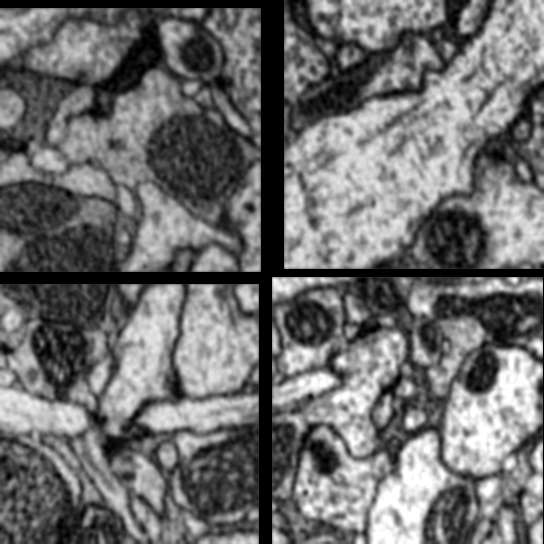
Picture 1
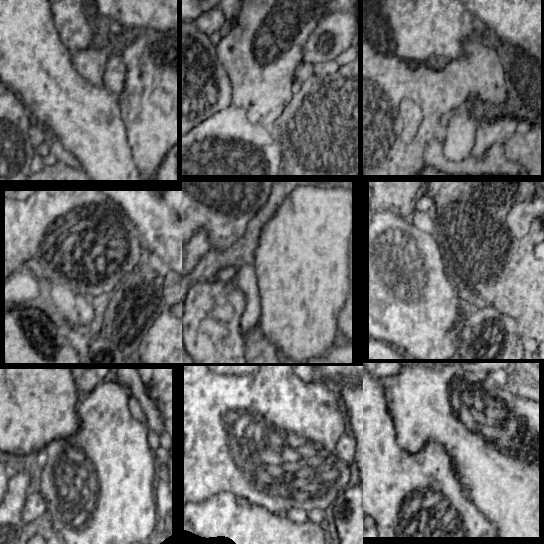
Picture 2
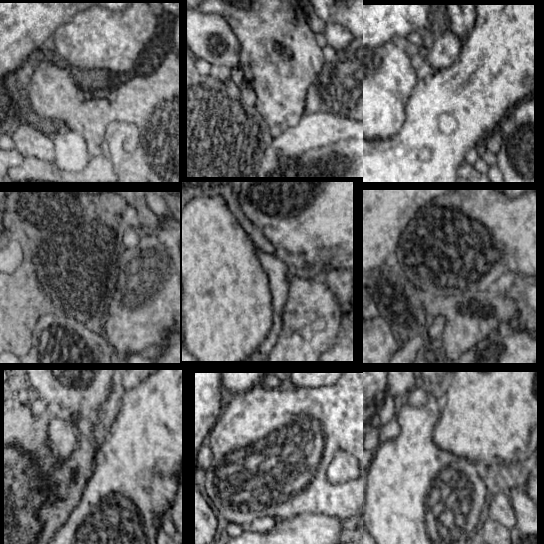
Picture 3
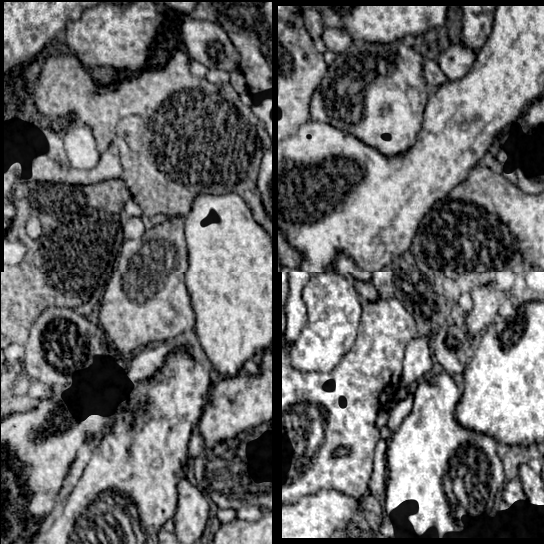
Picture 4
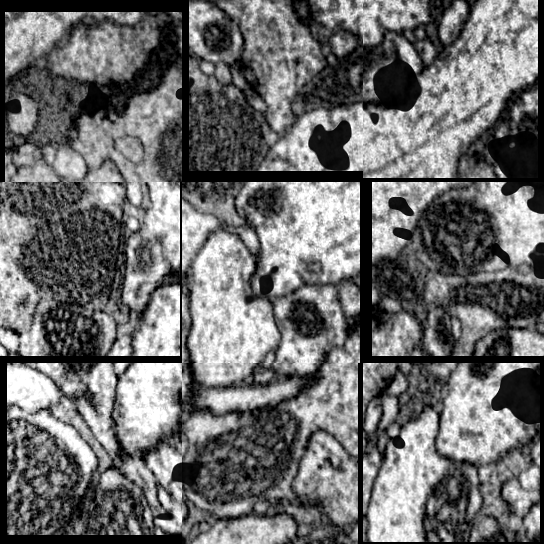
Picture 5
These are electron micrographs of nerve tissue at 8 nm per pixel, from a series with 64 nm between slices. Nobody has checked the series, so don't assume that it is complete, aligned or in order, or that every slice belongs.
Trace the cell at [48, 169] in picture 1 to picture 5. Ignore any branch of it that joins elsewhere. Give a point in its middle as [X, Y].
[69, 164]

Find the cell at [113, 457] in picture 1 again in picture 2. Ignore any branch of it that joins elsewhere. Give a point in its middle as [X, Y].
[354, 532]

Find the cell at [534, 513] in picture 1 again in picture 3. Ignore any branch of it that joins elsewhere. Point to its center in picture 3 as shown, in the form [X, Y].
[500, 510]

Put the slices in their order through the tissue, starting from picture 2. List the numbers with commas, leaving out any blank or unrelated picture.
2, 4, 3, 5, 1

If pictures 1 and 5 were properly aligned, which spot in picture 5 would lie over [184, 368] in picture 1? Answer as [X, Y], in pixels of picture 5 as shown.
[195, 357]

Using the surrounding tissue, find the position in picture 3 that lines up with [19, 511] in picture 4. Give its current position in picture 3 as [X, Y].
[23, 519]

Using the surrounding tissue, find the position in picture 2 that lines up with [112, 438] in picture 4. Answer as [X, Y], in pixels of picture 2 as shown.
[426, 431]

